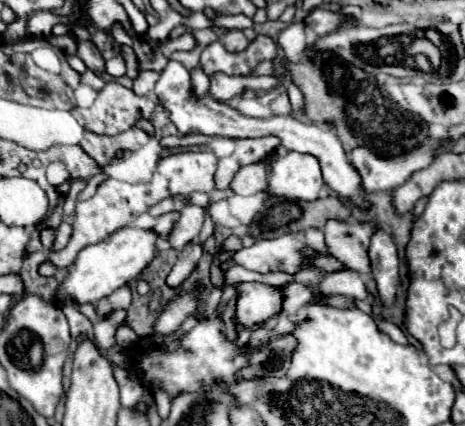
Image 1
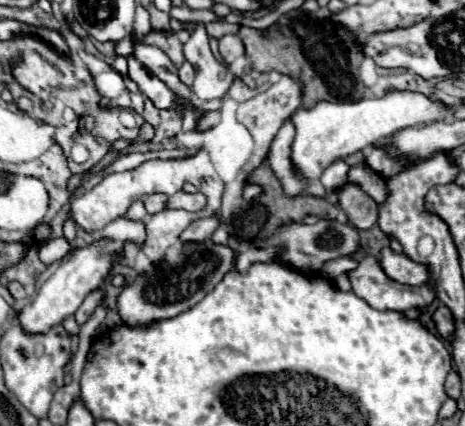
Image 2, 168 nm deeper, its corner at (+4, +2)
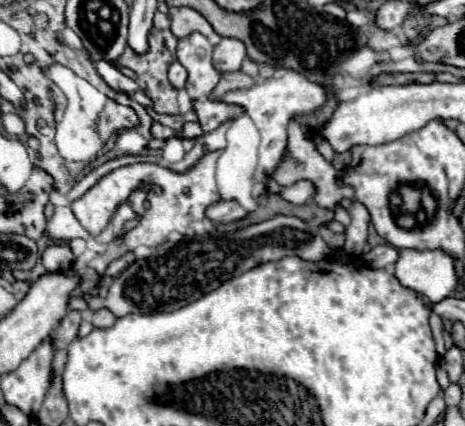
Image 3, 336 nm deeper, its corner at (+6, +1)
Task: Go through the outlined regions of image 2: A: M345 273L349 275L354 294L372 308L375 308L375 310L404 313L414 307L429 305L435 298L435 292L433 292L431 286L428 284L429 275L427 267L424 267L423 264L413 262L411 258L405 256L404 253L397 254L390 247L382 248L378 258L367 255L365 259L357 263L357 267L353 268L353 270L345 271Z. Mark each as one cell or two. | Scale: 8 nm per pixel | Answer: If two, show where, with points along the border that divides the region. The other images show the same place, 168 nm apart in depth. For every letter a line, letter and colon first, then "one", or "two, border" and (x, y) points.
A: two, border (378, 258), (379, 267), (395, 281), (408, 285), (420, 285), (424, 282), (427, 284)

